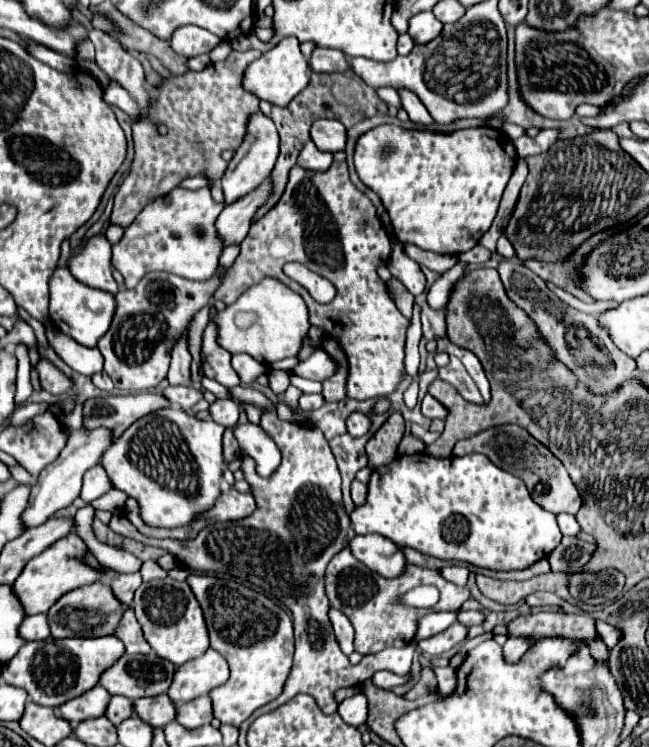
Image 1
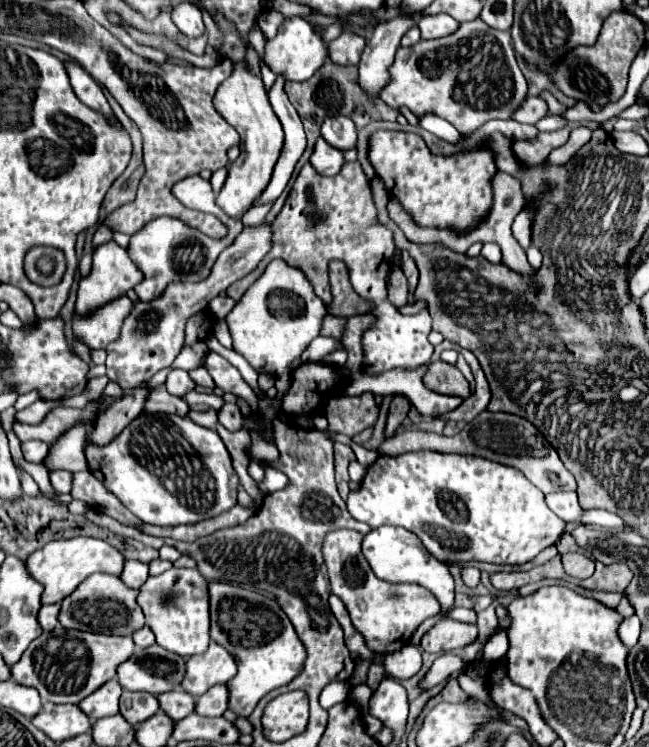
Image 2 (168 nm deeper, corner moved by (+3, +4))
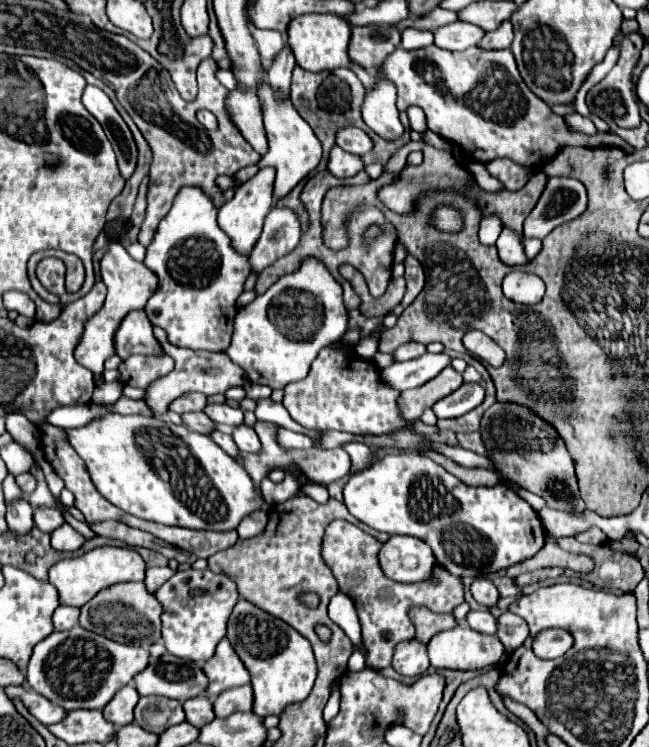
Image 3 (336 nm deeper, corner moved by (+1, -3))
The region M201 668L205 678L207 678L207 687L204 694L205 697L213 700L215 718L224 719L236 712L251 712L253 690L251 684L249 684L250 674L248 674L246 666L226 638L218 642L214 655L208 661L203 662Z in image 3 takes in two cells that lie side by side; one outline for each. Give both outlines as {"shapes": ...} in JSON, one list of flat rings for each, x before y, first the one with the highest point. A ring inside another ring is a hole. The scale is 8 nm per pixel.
{"shapes":[[[226,638,218,642,214,655,203,662,201,668,207,678,204,694,210,700,215,699,222,691,250,682,250,674,246,666]],[[251,684,222,691,213,699,215,718,224,719,236,712,251,712,253,690]]]}

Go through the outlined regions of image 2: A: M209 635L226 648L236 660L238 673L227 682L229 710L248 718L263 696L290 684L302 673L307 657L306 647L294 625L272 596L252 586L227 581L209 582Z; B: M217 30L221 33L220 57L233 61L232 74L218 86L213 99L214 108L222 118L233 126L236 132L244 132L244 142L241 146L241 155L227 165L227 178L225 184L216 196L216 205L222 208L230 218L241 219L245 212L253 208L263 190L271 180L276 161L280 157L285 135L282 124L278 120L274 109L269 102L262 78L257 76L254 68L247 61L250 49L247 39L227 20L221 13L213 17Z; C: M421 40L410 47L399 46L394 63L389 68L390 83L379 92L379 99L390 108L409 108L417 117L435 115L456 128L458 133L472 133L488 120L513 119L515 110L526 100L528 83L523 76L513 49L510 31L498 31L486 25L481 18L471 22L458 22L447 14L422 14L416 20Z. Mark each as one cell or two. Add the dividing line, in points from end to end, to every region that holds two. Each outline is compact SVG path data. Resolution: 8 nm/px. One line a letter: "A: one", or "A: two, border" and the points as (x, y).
A: one
B: one
C: two, border (460, 22), (458, 27), (448, 35), (421, 39)

